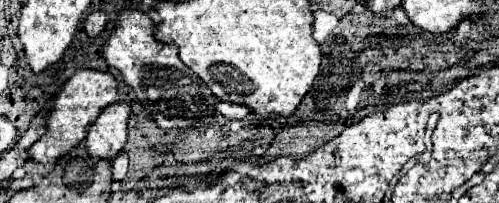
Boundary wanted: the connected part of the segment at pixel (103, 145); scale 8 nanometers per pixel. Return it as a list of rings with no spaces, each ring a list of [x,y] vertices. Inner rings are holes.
[[[116,103],[96,119],[86,137],[86,151],[92,161],[114,159],[122,153],[128,137],[130,103]]]

